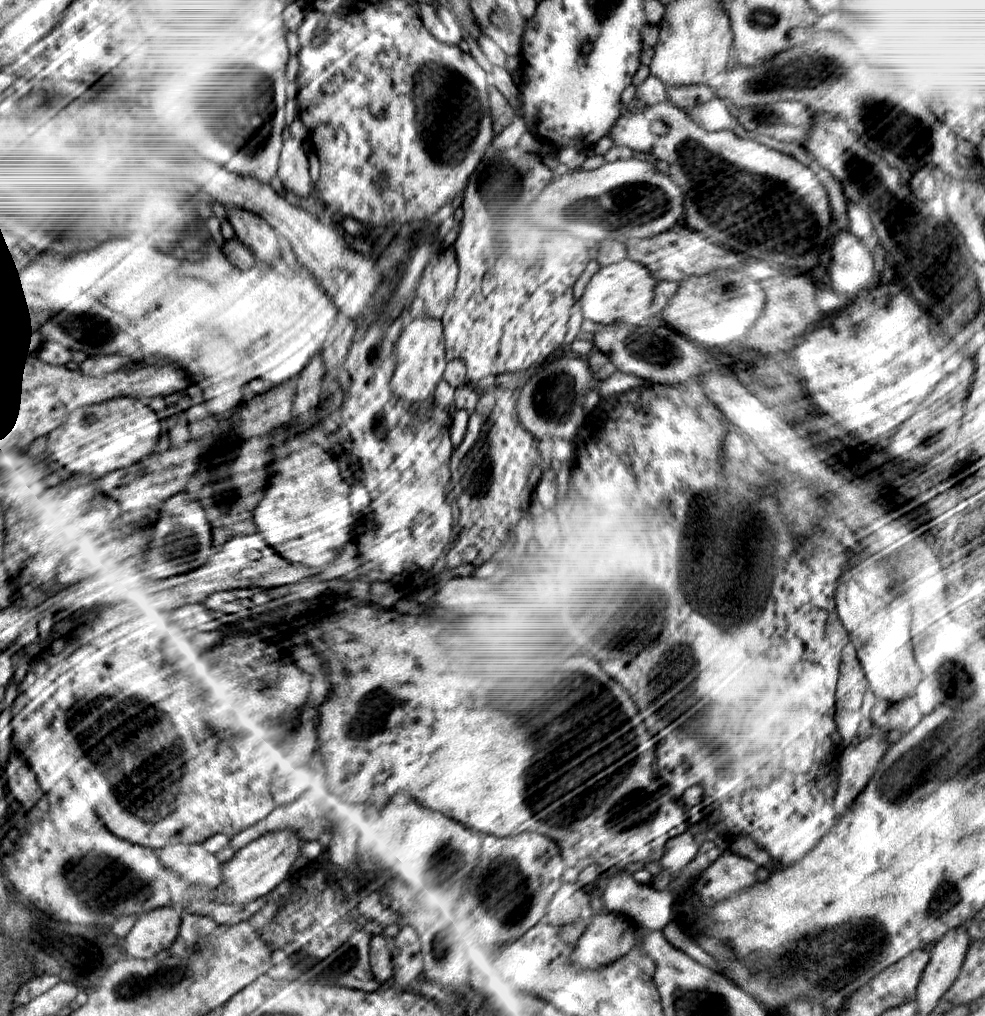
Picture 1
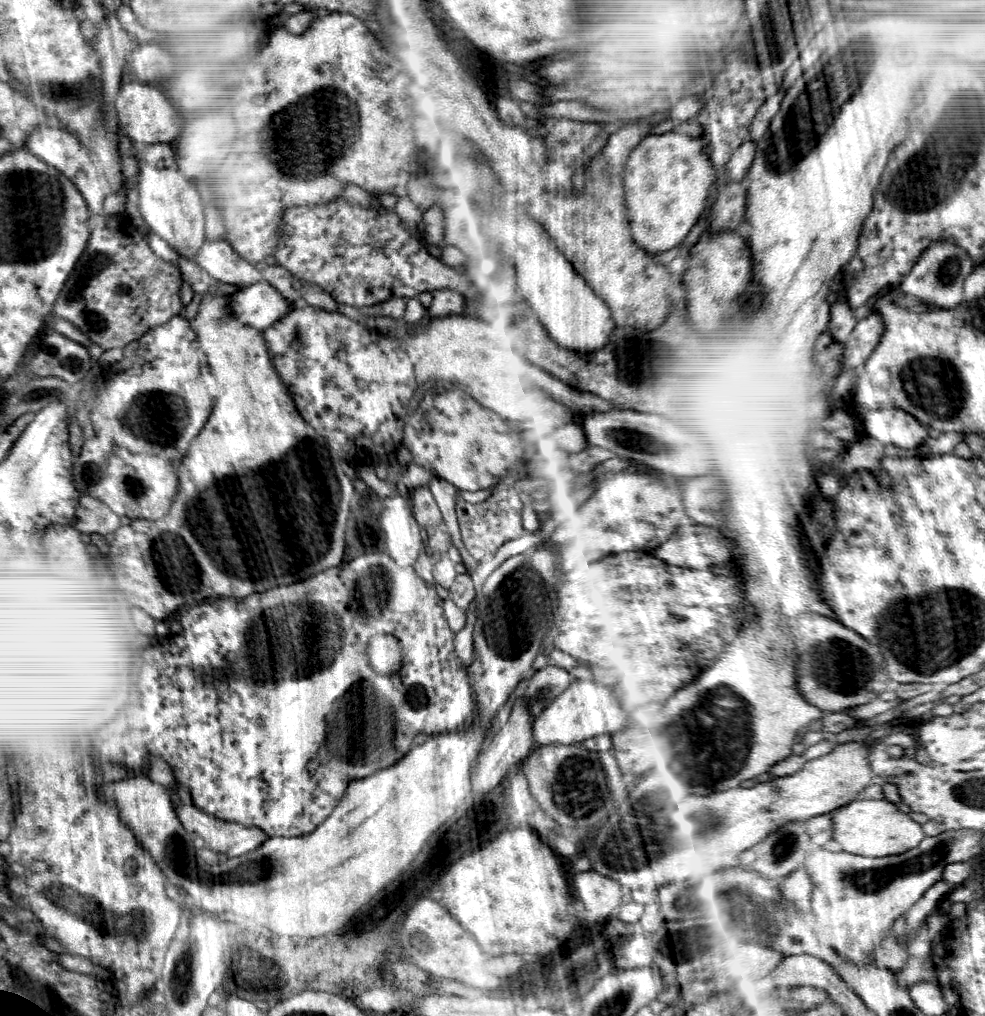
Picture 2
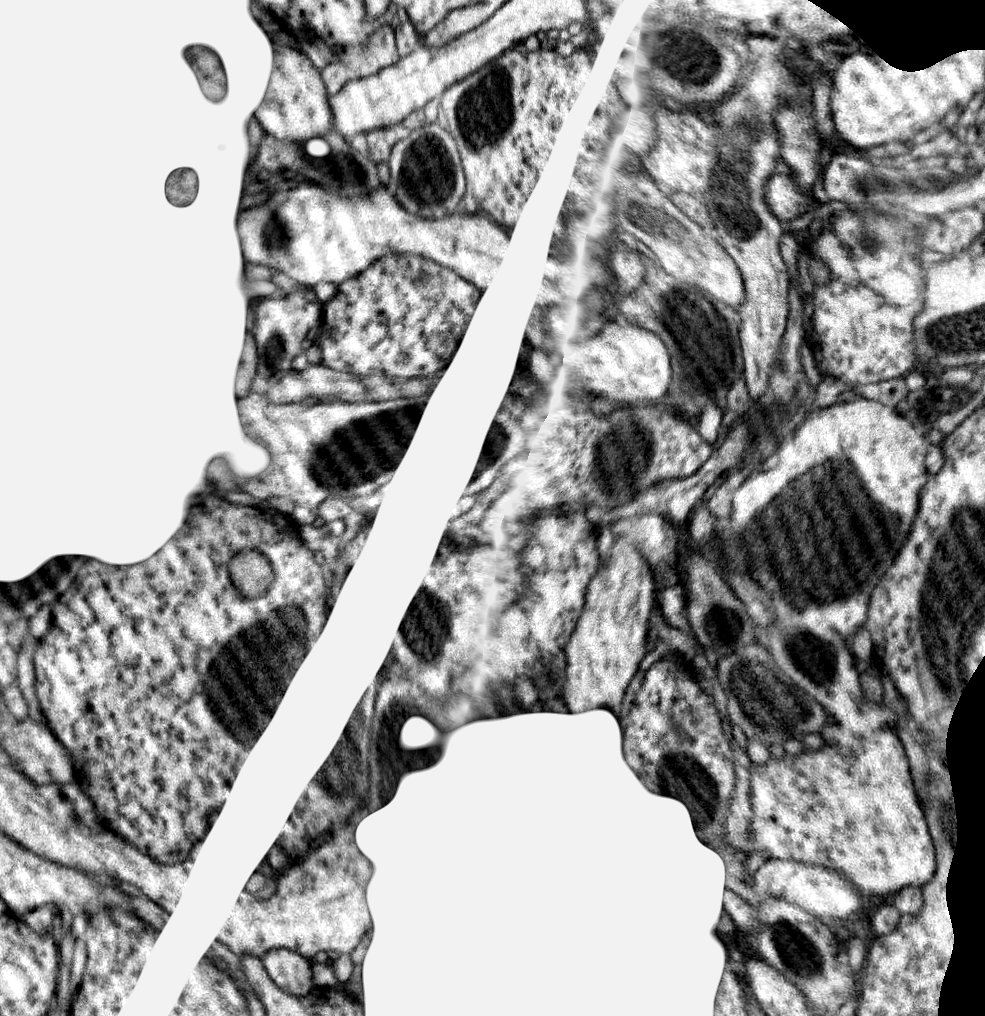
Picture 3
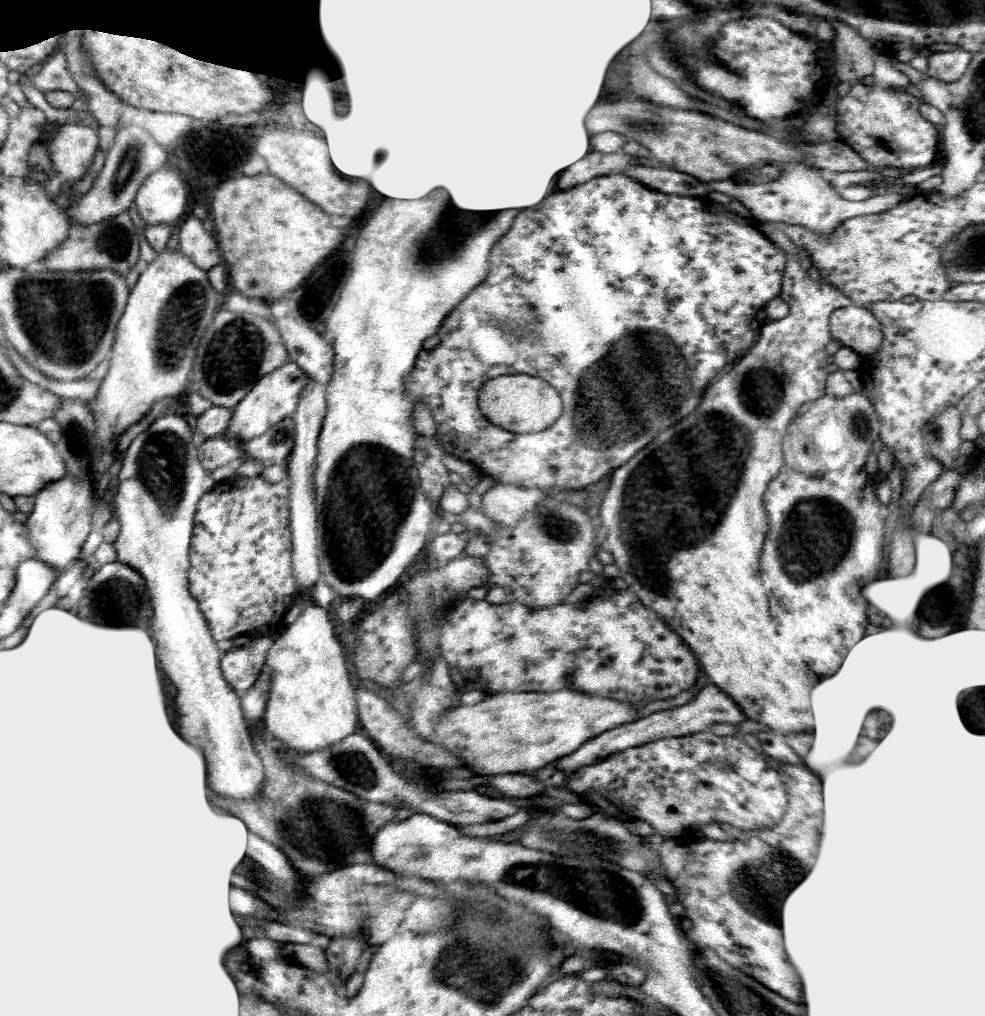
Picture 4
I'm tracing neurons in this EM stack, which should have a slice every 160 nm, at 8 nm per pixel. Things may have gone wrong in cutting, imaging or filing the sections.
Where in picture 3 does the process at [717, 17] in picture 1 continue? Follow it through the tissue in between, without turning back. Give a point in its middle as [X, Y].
[288, 91]

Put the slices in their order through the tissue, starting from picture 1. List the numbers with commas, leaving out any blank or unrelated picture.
1, 2, 4, 3

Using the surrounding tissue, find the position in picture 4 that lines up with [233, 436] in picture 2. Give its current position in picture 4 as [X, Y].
[731, 555]

